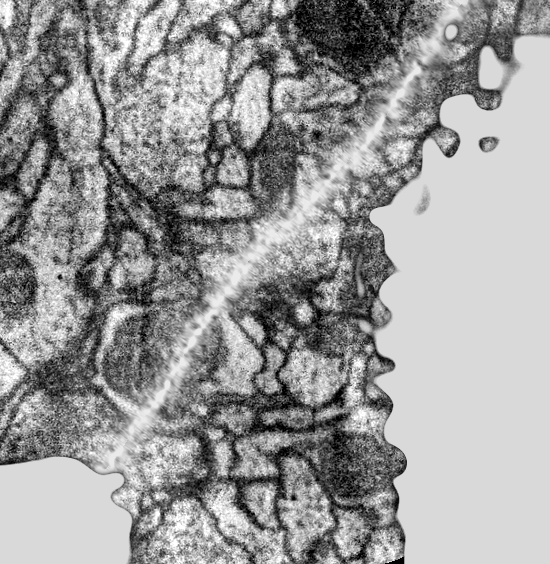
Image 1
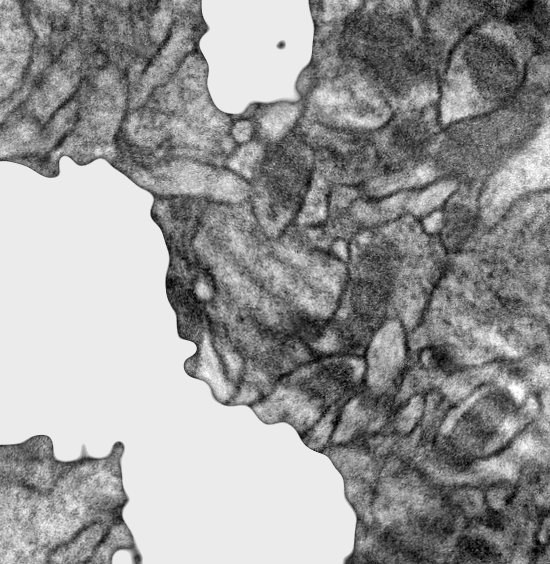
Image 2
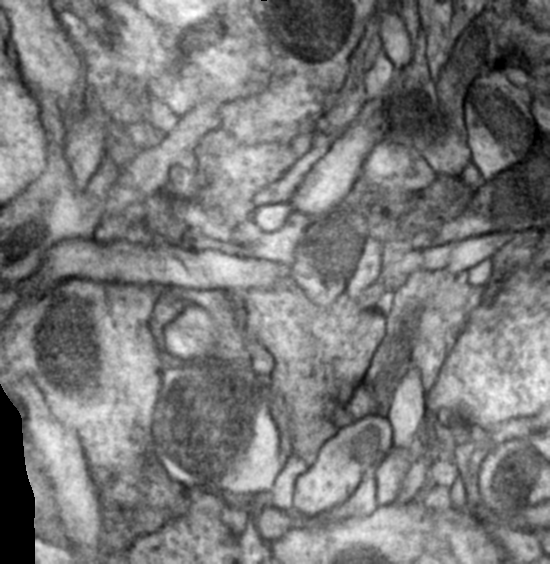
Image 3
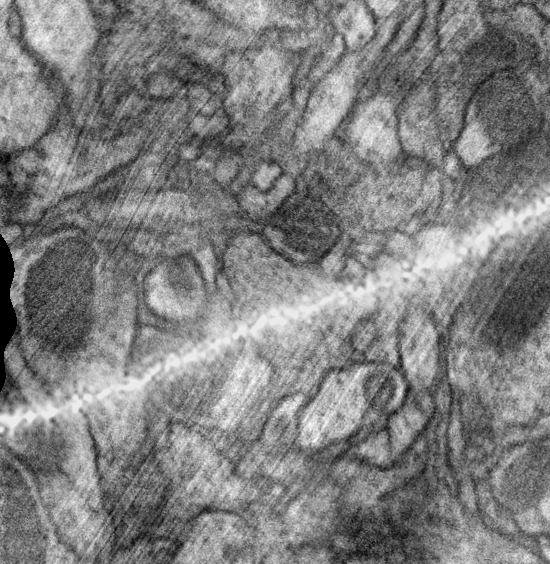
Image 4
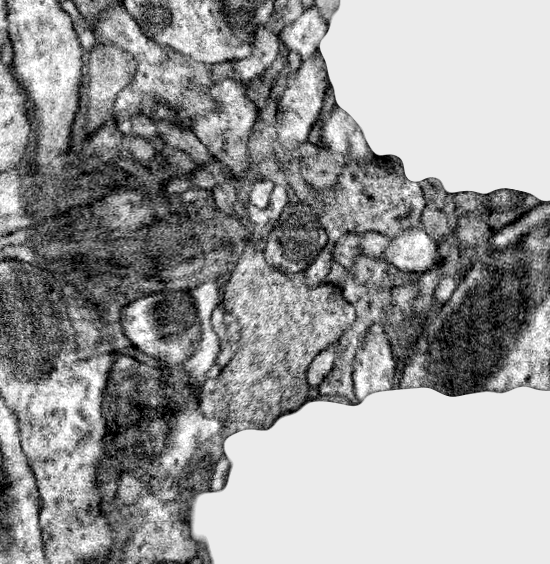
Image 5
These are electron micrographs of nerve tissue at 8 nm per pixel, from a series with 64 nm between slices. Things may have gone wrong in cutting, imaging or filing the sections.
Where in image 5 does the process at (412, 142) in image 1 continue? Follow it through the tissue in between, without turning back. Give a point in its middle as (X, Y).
(373, 246)

